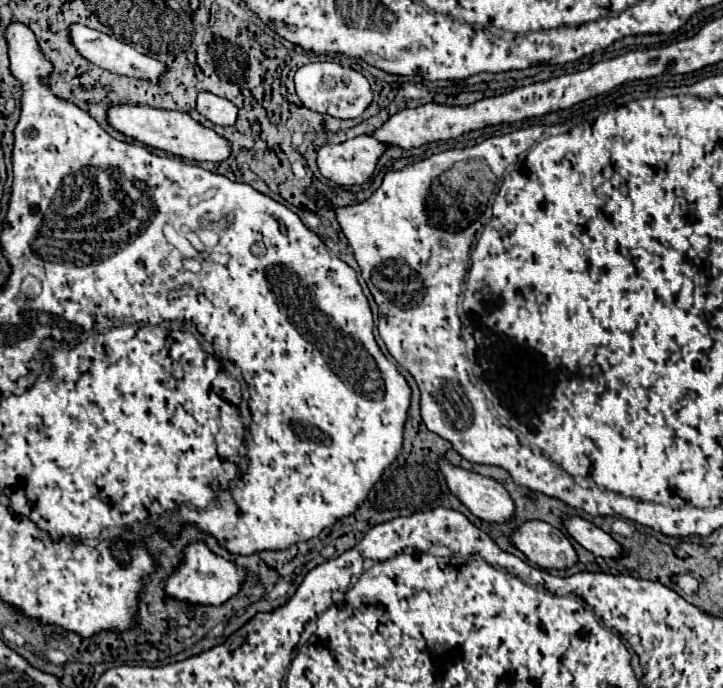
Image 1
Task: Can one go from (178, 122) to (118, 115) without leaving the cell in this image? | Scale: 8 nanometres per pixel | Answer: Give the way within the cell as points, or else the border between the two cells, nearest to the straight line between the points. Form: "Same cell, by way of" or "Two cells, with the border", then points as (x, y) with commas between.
Same cell, by way of (171, 130)

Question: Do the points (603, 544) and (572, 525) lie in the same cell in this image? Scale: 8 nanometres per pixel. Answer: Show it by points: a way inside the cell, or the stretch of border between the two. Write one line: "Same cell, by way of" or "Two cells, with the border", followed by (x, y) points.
Same cell, by way of (593, 537)

